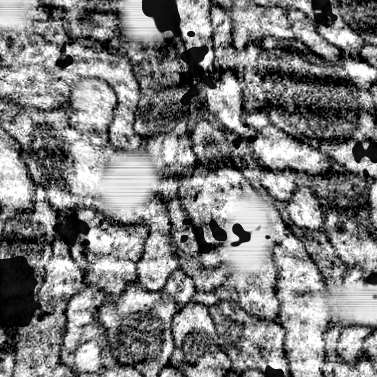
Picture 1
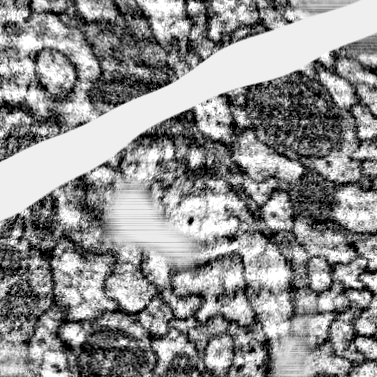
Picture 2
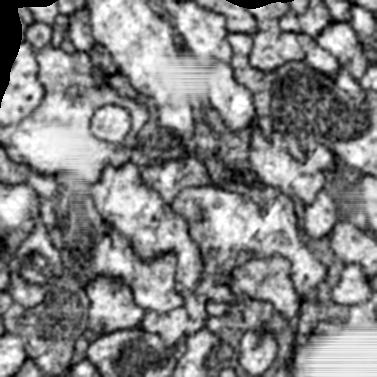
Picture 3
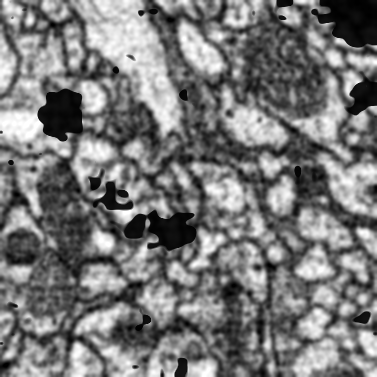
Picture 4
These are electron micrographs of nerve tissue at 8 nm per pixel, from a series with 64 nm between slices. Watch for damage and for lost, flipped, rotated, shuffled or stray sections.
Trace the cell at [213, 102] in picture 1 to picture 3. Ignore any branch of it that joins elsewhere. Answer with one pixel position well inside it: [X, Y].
[234, 102]

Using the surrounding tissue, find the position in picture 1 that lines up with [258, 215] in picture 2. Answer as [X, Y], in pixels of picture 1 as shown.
[280, 207]

